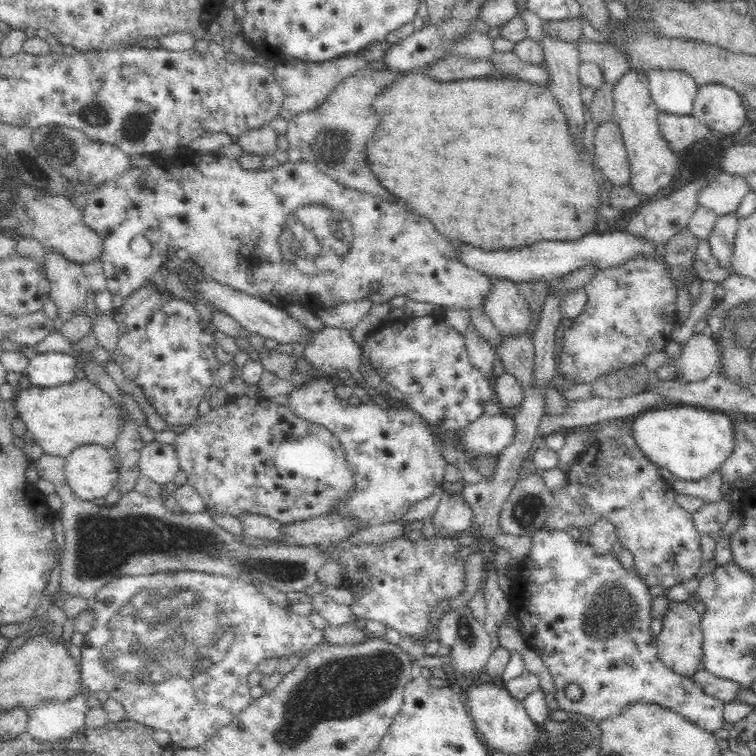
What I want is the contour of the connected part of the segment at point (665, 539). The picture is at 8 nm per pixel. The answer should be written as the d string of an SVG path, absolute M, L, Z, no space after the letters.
M609 421L589 429L578 429L578 432L585 434L582 452L564 473L564 484L552 492L553 506L543 529L566 533L573 529L589 532L597 523L608 521L616 528L620 546L632 554L635 574L648 588L669 588L695 578L702 563L702 555L701 536L694 529L692 514L682 508L675 491L661 478L657 466L648 462L638 451L629 429L618 422Z

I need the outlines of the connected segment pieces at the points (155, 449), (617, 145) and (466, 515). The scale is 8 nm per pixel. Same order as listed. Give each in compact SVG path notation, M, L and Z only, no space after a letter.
M154 441L146 443L141 451L138 469L152 482L165 486L169 482L174 482L181 466L173 446L162 446Z
M602 122L595 130L595 161L602 176L612 185L630 183L630 161L620 127L612 122Z
M445 494L440 503L438 511L431 517L436 535L446 531L453 531L457 535L459 532L472 529L472 509L462 500L462 494Z

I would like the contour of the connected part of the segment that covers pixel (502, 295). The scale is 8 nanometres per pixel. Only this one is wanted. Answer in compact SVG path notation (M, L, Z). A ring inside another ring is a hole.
M489 277L490 288L483 298L483 310L502 335L536 330L529 304L519 293L517 283L504 277Z

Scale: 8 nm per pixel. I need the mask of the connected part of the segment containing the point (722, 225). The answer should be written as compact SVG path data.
M736 211L719 215L709 236L711 255L724 266L731 267L733 240L738 230L739 218Z

